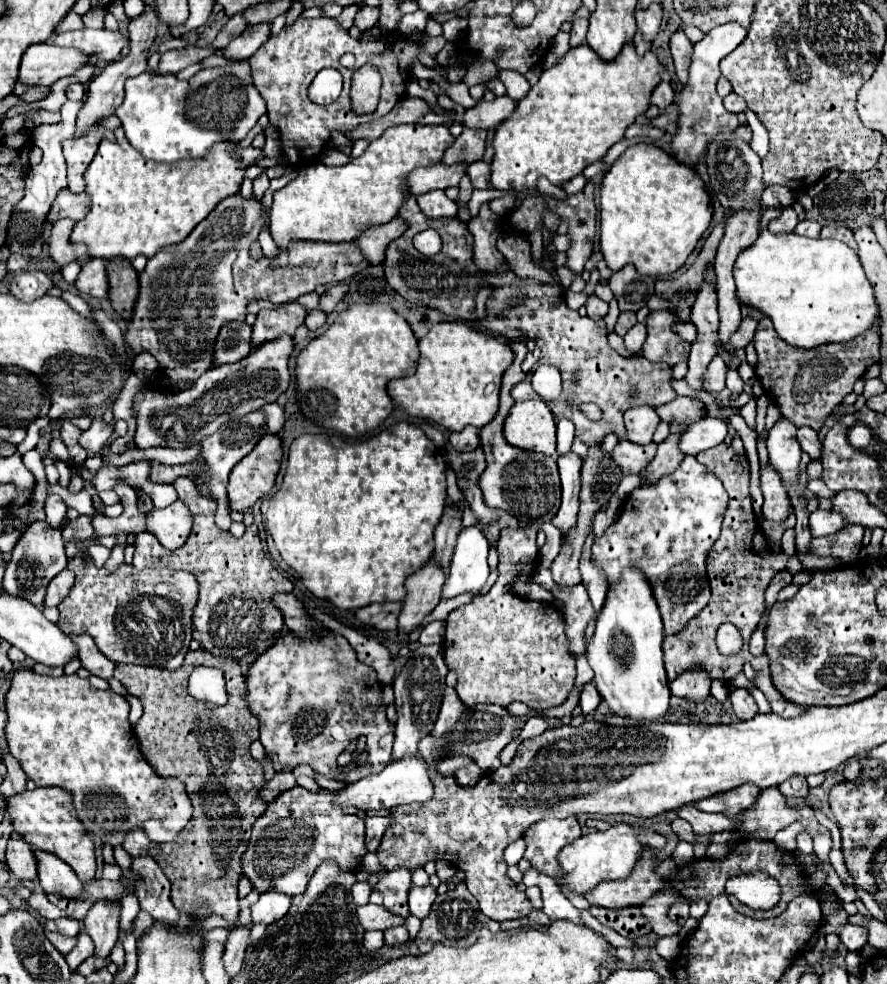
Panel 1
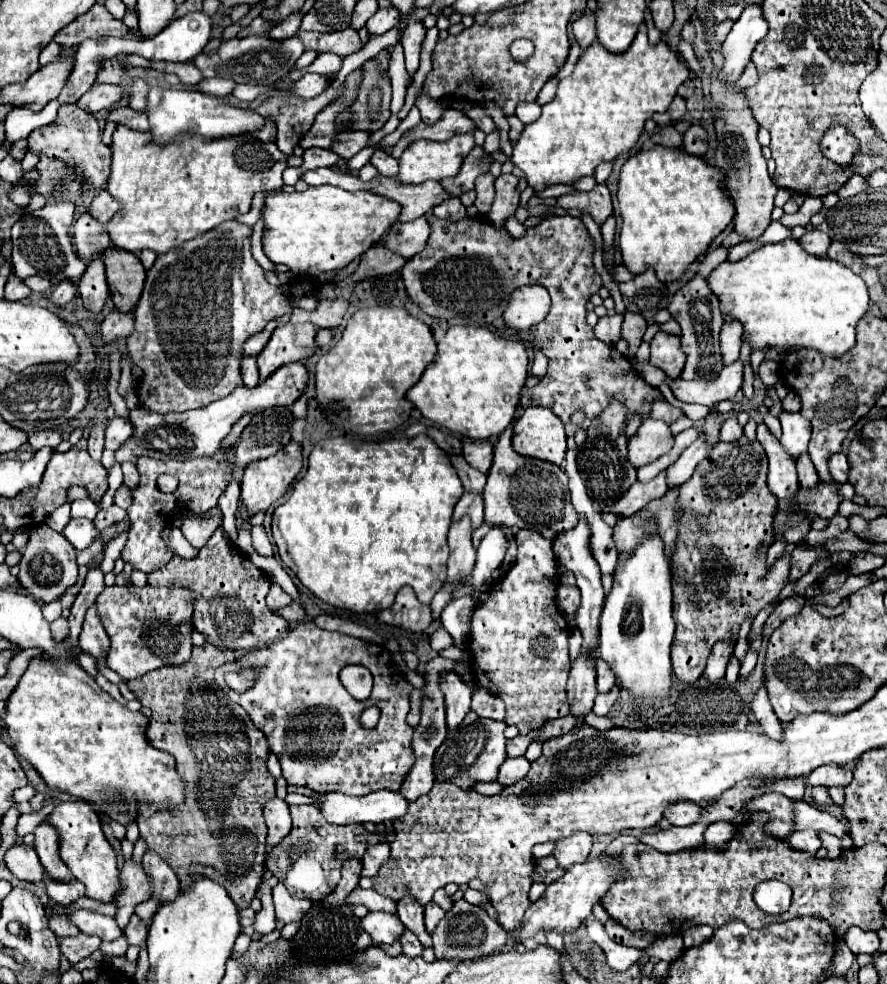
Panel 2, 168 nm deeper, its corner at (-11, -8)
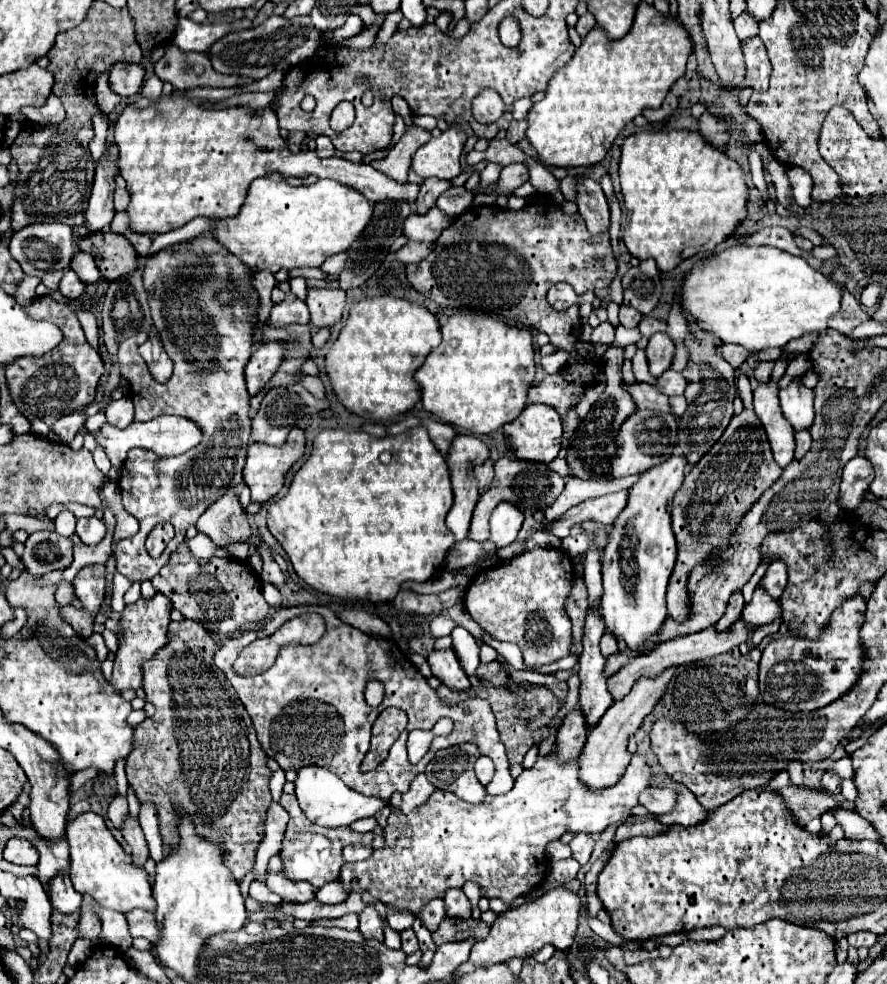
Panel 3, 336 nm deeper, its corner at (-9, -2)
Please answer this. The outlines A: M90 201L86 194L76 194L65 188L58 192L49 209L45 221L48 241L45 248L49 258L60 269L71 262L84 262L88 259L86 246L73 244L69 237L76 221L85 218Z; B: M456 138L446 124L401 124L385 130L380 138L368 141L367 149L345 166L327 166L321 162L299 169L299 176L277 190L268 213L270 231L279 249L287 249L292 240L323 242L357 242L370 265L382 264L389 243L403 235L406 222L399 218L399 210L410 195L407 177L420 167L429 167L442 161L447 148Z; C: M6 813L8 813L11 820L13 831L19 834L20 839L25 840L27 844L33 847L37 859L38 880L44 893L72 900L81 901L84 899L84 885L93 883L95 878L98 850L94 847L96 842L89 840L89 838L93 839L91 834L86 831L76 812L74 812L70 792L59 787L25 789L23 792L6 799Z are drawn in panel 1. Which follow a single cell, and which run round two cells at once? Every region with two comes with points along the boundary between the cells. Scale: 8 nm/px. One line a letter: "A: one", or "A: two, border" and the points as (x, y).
A: two, border (75, 221), (68, 217), (63, 217), (48, 228)
B: two, border (398, 215), (383, 224), (375, 224), (368, 227), (353, 240)
C: two, border (33, 847), (60, 857), (73, 870), (83, 885)

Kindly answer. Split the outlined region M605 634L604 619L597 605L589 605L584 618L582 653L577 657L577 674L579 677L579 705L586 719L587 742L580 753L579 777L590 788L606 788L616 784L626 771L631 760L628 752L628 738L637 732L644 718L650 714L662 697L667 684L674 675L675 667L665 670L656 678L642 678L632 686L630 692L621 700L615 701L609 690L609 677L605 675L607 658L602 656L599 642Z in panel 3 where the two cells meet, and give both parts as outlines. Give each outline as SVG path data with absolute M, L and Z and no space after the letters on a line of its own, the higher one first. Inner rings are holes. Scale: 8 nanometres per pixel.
M589 605L586 617L584 618L583 636L582 636L582 653L577 657L577 674L579 677L579 705L586 719L587 729L589 730L597 724L604 716L606 710L614 703L612 694L609 690L609 677L605 675L605 665L607 658L602 656L599 642L602 635L605 634L604 619L600 614L597 605Z
M672 667L656 678L639 677L630 692L621 700L614 701L597 724L587 731L587 742L579 756L579 777L586 786L599 789L618 782L619 777L626 771L627 764L631 760L631 753L627 749L628 738L637 732L644 718L656 706L664 690L666 690L667 684L672 679L674 671L675 667Z

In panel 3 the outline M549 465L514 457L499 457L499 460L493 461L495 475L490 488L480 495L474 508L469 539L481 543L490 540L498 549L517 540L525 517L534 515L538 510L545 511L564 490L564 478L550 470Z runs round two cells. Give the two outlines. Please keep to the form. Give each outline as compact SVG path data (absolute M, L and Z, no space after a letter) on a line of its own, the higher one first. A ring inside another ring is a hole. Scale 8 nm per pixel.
M499 457L493 461L494 478L492 484L480 498L474 508L470 523L469 539L485 542L489 538L489 518L494 508L501 502L515 504L524 515L534 515L538 510L545 511L554 503L564 490L564 478L558 472L550 470L550 464L532 460L519 460L514 457Z
M501 502L490 515L488 540L498 549L509 546L517 540L525 517L515 504Z

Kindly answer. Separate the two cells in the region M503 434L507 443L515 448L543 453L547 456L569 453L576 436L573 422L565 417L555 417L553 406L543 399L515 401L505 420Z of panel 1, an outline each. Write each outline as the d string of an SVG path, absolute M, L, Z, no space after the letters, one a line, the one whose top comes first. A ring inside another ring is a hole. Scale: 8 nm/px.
M543 399L515 401L504 423L504 438L515 448L557 456L556 419L553 406Z
M565 417L556 419L556 449L557 455L563 455L571 451L573 439L576 436L575 426L571 420Z

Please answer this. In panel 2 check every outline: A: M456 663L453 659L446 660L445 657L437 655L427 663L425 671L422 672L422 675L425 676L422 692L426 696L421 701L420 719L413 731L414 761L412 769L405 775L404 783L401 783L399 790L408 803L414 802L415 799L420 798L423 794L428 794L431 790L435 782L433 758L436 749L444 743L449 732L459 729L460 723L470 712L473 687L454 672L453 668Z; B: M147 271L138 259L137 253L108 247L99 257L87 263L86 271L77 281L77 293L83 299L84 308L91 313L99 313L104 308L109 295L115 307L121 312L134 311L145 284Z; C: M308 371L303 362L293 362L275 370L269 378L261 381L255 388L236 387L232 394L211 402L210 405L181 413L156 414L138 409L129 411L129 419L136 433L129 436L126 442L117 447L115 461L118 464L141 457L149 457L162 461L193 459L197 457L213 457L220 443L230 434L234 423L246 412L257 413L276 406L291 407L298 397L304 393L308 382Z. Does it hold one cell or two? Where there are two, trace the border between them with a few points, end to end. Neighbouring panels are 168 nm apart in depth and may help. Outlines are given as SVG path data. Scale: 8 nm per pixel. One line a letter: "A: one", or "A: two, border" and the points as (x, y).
A: two, border (452, 669), (443, 671), (438, 681), (445, 705), (446, 725), (450, 731)
B: two, border (99, 256), (104, 266), (109, 294)
C: one

